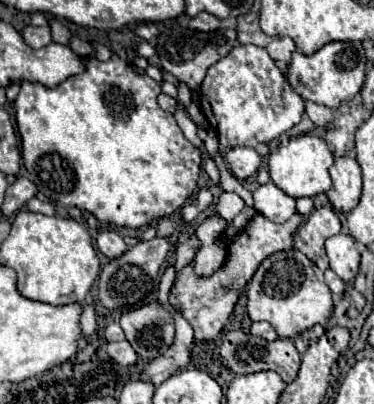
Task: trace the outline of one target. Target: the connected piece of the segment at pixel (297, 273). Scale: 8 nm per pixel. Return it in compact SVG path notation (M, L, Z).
M296 249L280 251L280 253L270 255L268 259L264 259L264 263L258 267L252 281L246 287L246 307L248 307L250 319L252 321L268 321L280 337L296 337L296 335L304 333L306 329L314 327L316 323L326 325L326 321L330 319L332 305L334 305L332 291L324 283L324 273L304 253L300 253Z

